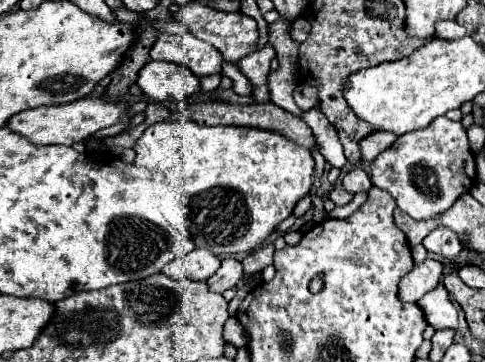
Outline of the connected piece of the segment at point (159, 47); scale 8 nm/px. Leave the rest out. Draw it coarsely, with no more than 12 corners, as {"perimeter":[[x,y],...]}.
{"perimeter":[[188,32],[160,34],[152,60],[188,66],[198,78],[222,72],[220,52]]}

